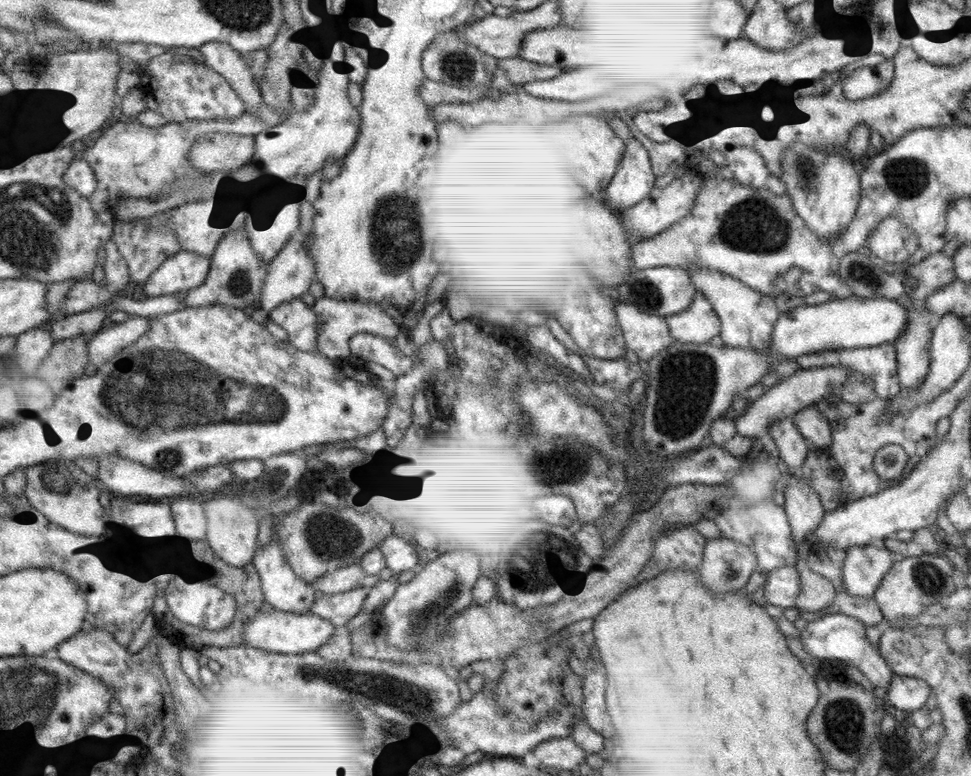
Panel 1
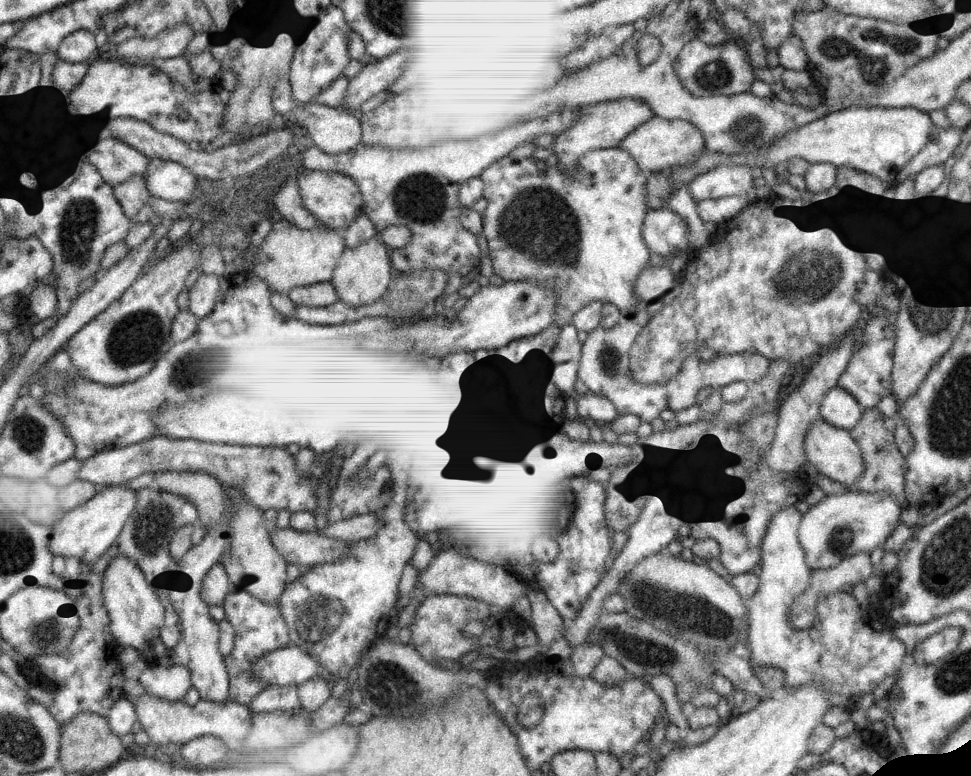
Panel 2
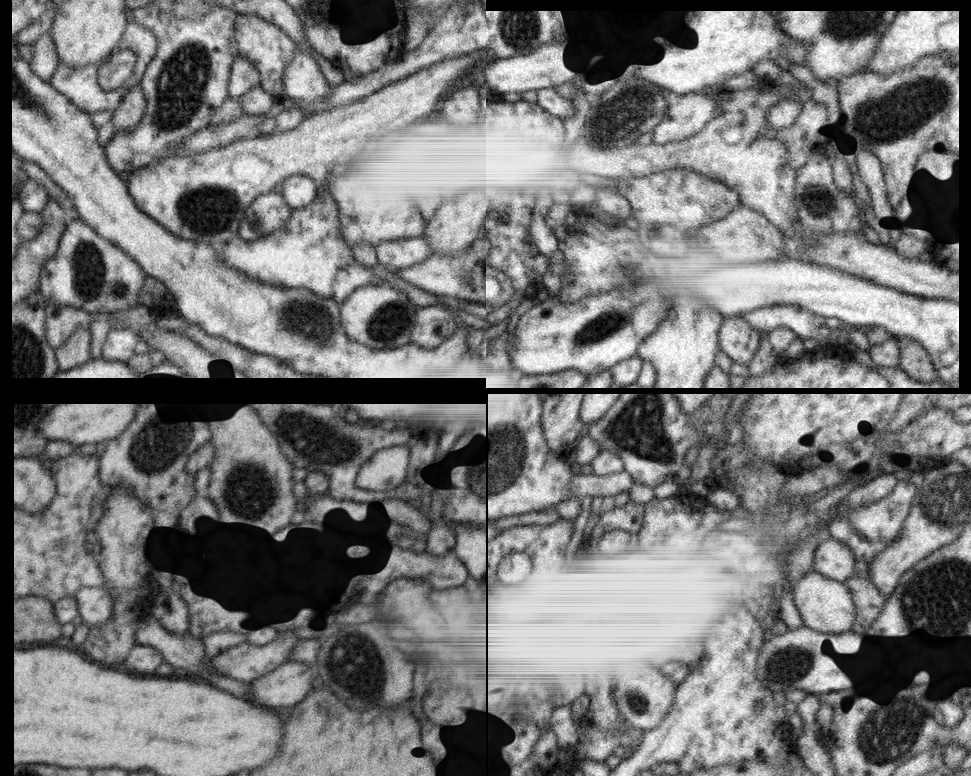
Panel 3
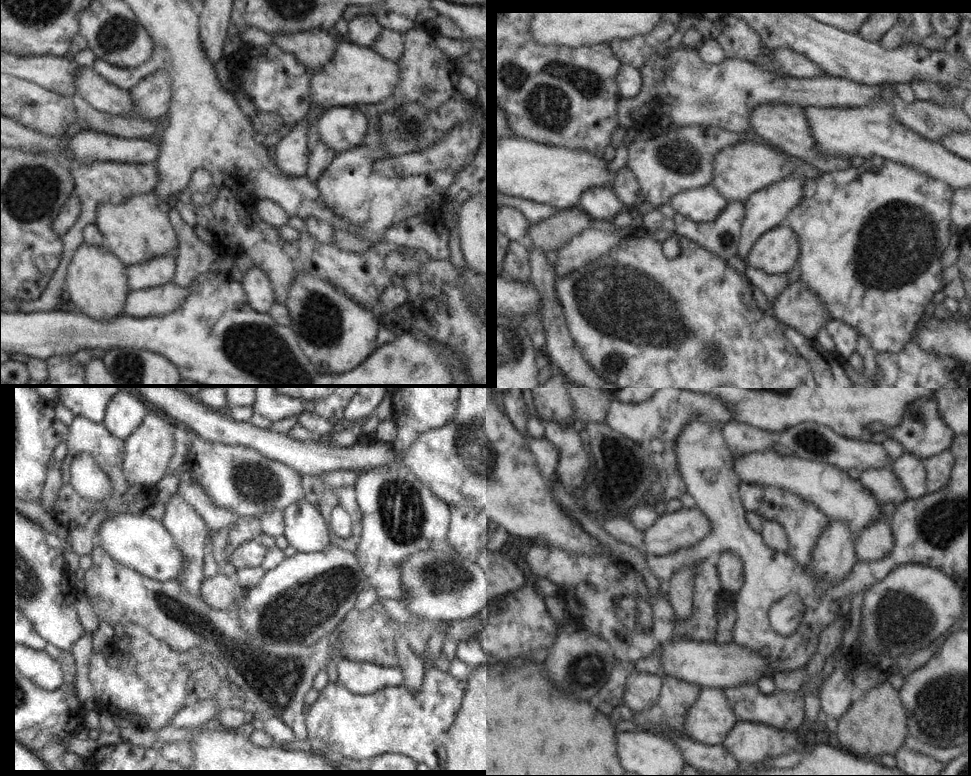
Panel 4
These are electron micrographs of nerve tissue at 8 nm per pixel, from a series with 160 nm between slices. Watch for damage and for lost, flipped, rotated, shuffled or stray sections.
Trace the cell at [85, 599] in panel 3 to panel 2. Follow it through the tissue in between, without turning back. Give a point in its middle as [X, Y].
[177, 721]

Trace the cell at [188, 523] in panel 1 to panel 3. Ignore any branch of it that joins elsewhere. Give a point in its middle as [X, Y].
[832, 560]

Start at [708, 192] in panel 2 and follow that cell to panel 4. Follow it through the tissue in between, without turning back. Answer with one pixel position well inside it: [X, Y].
[703, 205]

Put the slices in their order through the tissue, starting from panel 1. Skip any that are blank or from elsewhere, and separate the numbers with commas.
1, 4, 2, 3

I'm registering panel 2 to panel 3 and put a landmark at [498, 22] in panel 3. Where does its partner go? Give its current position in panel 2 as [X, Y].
[366, 19]

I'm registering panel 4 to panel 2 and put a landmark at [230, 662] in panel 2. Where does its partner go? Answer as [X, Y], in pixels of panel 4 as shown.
[725, 653]

